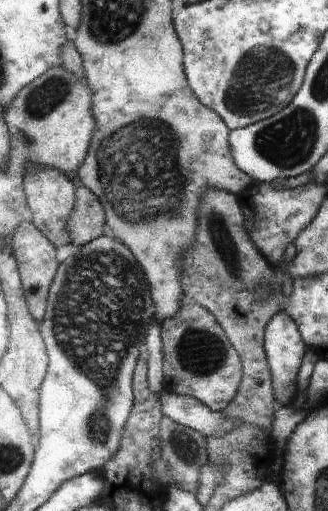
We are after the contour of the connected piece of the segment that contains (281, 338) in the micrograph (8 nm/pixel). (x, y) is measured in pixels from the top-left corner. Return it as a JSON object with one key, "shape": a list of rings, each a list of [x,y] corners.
{"shape":[[[283,308],[277,311],[264,330],[264,350],[272,374],[272,386],[276,400],[285,402],[297,378],[297,370],[306,352],[303,338],[294,318]]]}

